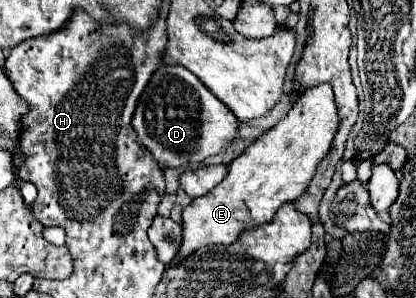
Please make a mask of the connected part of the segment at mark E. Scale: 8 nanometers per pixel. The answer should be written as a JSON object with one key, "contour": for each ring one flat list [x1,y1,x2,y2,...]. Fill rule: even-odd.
{"contour":[[330,83,304,89,288,115,238,155,228,165,228,175,210,193,194,199,184,209,184,239,172,263,182,261,206,245,230,245,244,229,270,223,280,205,296,201,308,189,320,161,330,153,330,145,338,133,338,121,340,117]]}

